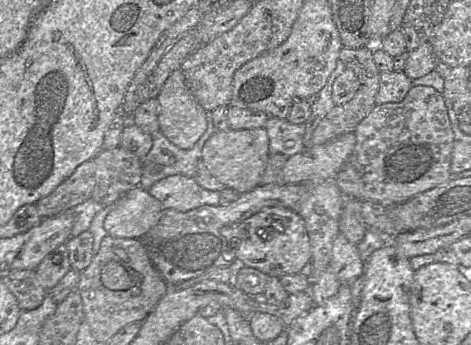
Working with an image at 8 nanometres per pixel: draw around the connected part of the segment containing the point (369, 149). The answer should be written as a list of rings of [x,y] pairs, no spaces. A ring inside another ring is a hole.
[[[412,86],[402,101],[376,104],[358,124],[354,134],[355,147],[335,177],[336,184],[347,199],[395,205],[443,185],[452,178],[450,164],[454,133],[443,95],[432,86]]]

